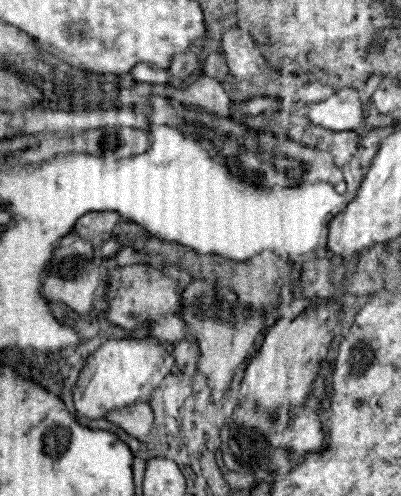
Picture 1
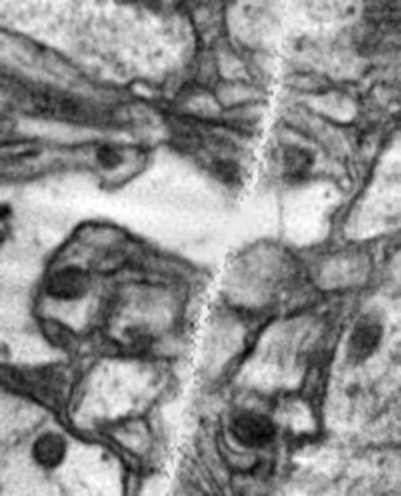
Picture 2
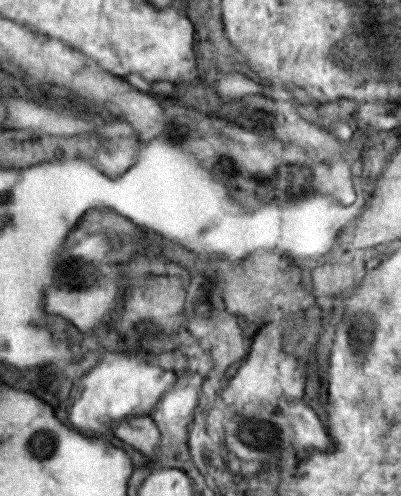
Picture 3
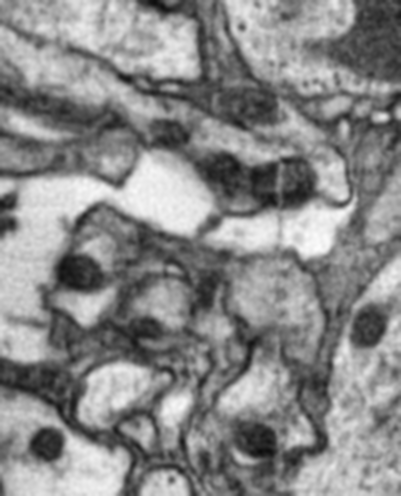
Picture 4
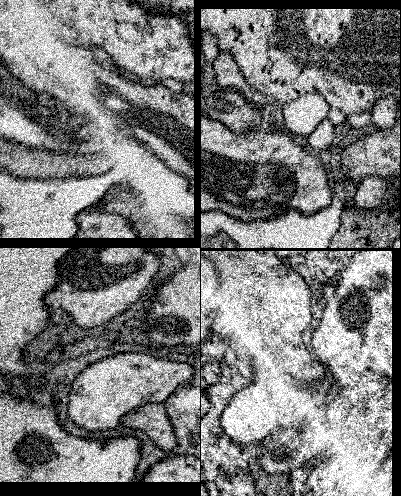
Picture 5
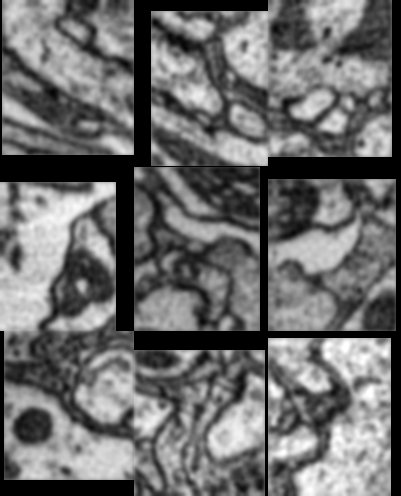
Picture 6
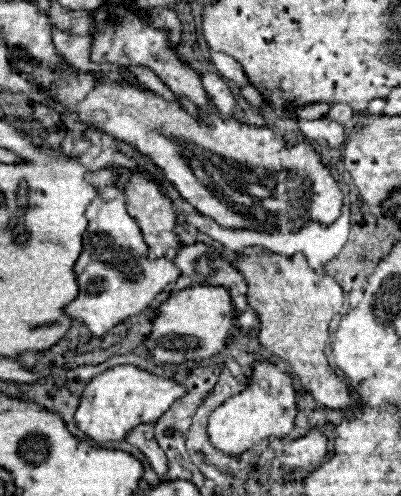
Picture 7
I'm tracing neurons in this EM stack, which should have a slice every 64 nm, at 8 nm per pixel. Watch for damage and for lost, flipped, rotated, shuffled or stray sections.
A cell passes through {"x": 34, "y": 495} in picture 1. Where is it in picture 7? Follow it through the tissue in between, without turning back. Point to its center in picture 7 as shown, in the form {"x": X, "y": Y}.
{"x": 68, "y": 495}

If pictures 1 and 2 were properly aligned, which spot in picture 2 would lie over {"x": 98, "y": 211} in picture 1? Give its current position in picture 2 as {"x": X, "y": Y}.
{"x": 96, "y": 225}

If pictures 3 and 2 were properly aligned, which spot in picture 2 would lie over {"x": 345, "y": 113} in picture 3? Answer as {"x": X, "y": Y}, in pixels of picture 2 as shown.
{"x": 348, "y": 99}

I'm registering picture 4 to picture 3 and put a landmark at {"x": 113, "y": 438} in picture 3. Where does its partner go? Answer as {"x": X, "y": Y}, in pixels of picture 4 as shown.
{"x": 114, "y": 433}

